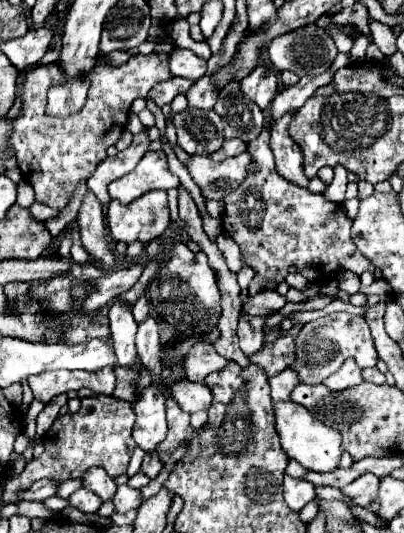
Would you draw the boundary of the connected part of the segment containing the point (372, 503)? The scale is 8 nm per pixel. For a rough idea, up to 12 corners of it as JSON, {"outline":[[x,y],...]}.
{"outline":[[364,474],[342,492],[358,506],[376,512],[380,478]]}

